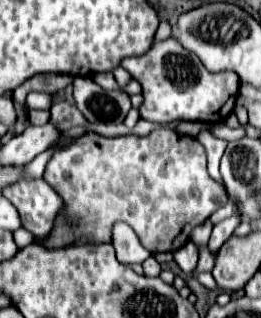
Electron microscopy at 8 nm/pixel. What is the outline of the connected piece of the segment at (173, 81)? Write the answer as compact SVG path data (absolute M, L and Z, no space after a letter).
M169 37L165 41L153 43L153 47L139 55L139 57L127 57L121 61L121 65L129 71L133 79L141 83L141 95L143 103L139 107L141 119L147 121L175 121L175 119L189 119L189 121L203 121L203 123L221 123L225 121L235 107L237 91L239 91L239 79L231 71L213 75L205 71L197 55L181 49L181 43L177 39Z

